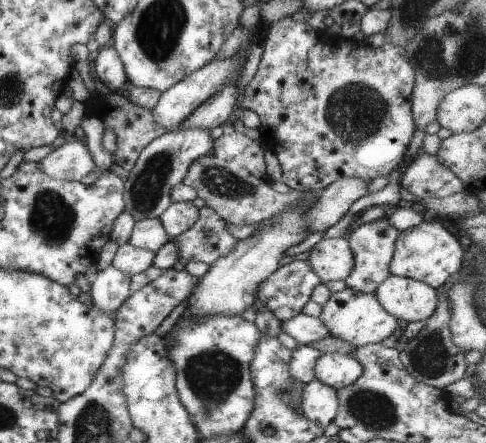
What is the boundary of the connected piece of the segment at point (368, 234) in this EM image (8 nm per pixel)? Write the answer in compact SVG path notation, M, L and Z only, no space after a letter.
M385 216L372 222L360 224L346 236L353 254L352 270L344 279L346 287L361 293L374 292L374 289L389 275L389 262L398 233L399 230L396 230Z

